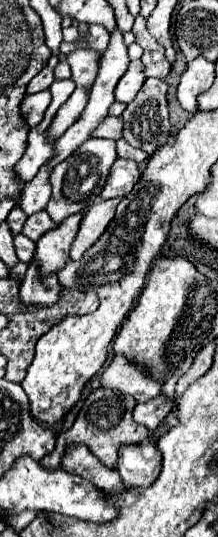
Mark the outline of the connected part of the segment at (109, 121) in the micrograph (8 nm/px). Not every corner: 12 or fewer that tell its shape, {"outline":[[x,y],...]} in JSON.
{"outline":[[104,117],[92,137],[120,139],[122,117]]}

